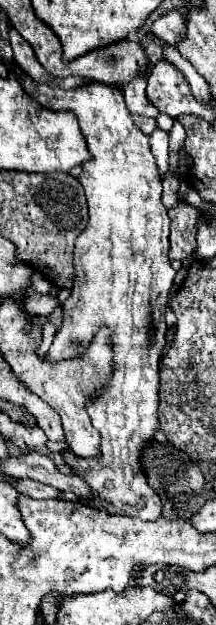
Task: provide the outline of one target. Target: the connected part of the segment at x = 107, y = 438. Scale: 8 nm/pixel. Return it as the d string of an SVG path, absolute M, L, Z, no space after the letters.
M21 74L21 86L41 106L57 112L73 112L93 154L79 178L89 204L89 222L75 242L77 278L71 296L63 302L63 326L55 334L49 356L53 360L73 358L79 350L71 342L87 344L99 326L109 326L113 328L115 372L99 398L87 406L91 422L101 434L101 456L83 460L65 452L65 462L91 486L95 508L107 510L109 514L157 520L161 516L161 500L141 472L139 450L159 428L159 356L167 332L167 294L177 274L167 258L169 214L161 202L163 180L151 152L149 136L135 126L119 88L89 82L61 90L39 84L27 74Z

